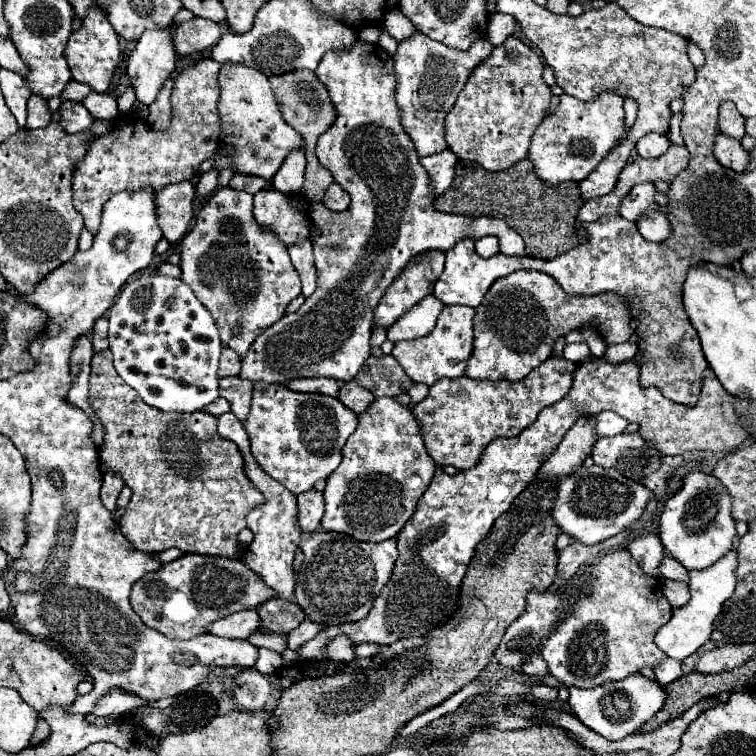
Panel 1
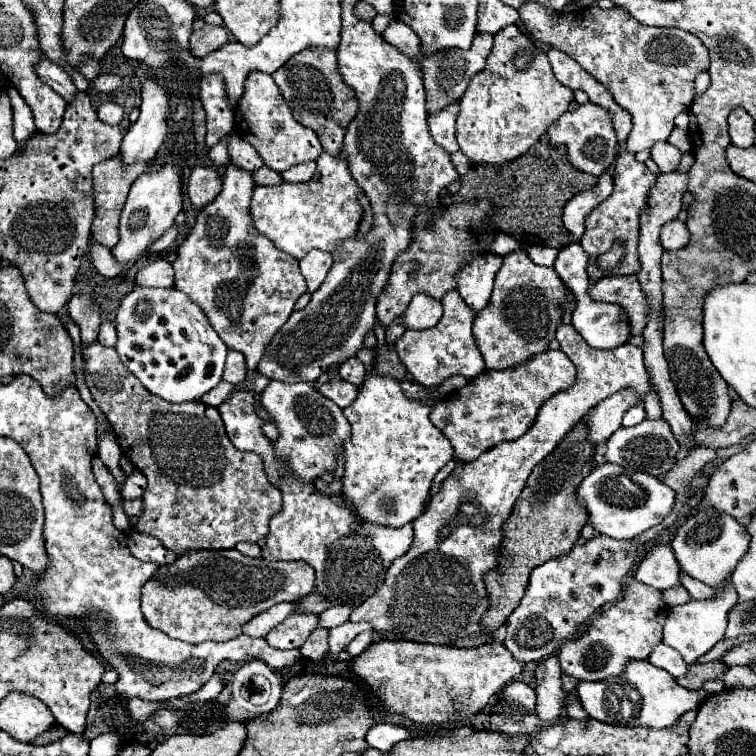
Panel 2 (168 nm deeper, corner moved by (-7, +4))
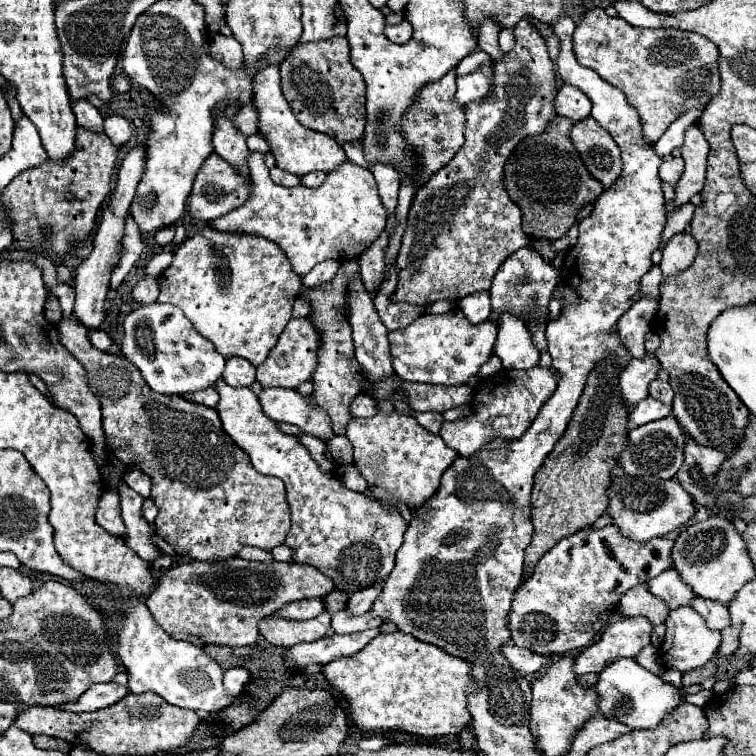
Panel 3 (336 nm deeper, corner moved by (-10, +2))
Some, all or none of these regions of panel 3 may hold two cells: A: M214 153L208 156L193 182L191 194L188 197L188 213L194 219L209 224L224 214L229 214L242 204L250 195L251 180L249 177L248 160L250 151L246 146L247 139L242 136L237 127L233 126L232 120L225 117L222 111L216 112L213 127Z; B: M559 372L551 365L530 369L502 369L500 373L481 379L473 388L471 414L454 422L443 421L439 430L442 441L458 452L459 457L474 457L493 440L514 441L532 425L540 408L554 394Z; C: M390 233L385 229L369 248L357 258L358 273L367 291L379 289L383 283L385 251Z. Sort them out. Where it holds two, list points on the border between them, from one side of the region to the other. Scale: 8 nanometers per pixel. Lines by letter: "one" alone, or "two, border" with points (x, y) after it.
A: two, border (214, 153), (225, 159), (241, 175), (247, 178)
B: one
C: one

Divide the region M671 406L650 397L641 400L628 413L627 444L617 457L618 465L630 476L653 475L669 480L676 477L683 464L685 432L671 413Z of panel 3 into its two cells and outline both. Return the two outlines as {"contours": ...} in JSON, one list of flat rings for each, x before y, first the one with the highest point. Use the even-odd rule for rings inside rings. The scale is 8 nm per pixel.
{"contours":[[[649,395,647,398,644,398,644,400,641,400,632,411,629,411,627,429,637,428,637,426,643,426,648,424,648,422,666,418,672,414,671,411,671,406,659,402]],[[671,414,666,418,629,429,626,447,619,452,617,462,627,475,653,475,669,480,676,477,678,470,682,467,685,444,685,432]]]}

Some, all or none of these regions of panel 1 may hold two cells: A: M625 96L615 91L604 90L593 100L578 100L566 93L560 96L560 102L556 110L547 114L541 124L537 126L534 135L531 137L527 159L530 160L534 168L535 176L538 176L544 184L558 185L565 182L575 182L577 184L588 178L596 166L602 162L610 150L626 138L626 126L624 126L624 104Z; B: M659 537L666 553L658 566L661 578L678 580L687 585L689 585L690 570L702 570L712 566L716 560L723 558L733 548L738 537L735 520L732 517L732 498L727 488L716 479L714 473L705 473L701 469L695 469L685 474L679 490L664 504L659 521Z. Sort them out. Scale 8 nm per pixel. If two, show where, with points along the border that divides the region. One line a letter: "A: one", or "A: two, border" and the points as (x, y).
A: one
B: two, border (666, 554), (669, 554), (688, 571)

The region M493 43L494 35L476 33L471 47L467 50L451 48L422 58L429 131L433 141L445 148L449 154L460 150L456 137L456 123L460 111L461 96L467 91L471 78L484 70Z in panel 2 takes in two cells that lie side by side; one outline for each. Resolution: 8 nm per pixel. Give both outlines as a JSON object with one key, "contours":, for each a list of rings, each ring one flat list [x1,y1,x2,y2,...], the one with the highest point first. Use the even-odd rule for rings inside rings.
{"contours":[[[476,33,471,47,467,50,451,48,450,50,442,50,429,57,422,58,424,85,426,90,426,107,428,113,441,110,460,100,469,87,471,78,484,70,487,57,492,50,494,43,494,35]],[[460,100,451,102,441,110,428,113,428,127,433,141,445,148,449,154,460,150,456,137,456,123,460,111]]]}

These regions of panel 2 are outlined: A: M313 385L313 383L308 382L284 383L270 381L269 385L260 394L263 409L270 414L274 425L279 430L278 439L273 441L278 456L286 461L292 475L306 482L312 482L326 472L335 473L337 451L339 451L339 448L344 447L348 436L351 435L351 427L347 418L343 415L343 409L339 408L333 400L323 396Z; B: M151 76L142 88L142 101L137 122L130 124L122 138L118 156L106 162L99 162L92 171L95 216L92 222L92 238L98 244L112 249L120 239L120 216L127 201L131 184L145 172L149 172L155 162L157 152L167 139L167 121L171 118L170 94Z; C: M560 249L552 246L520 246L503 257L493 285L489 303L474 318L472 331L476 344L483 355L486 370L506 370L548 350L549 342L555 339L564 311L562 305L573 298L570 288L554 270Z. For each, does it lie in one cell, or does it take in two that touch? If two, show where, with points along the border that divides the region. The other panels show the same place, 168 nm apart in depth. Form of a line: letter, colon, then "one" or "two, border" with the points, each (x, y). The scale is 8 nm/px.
A: one
B: two, border (118, 154), (120, 161), (124, 165), (143, 161), (152, 162)
C: two, border (525, 248), (526, 254), (534, 263), (553, 267)

